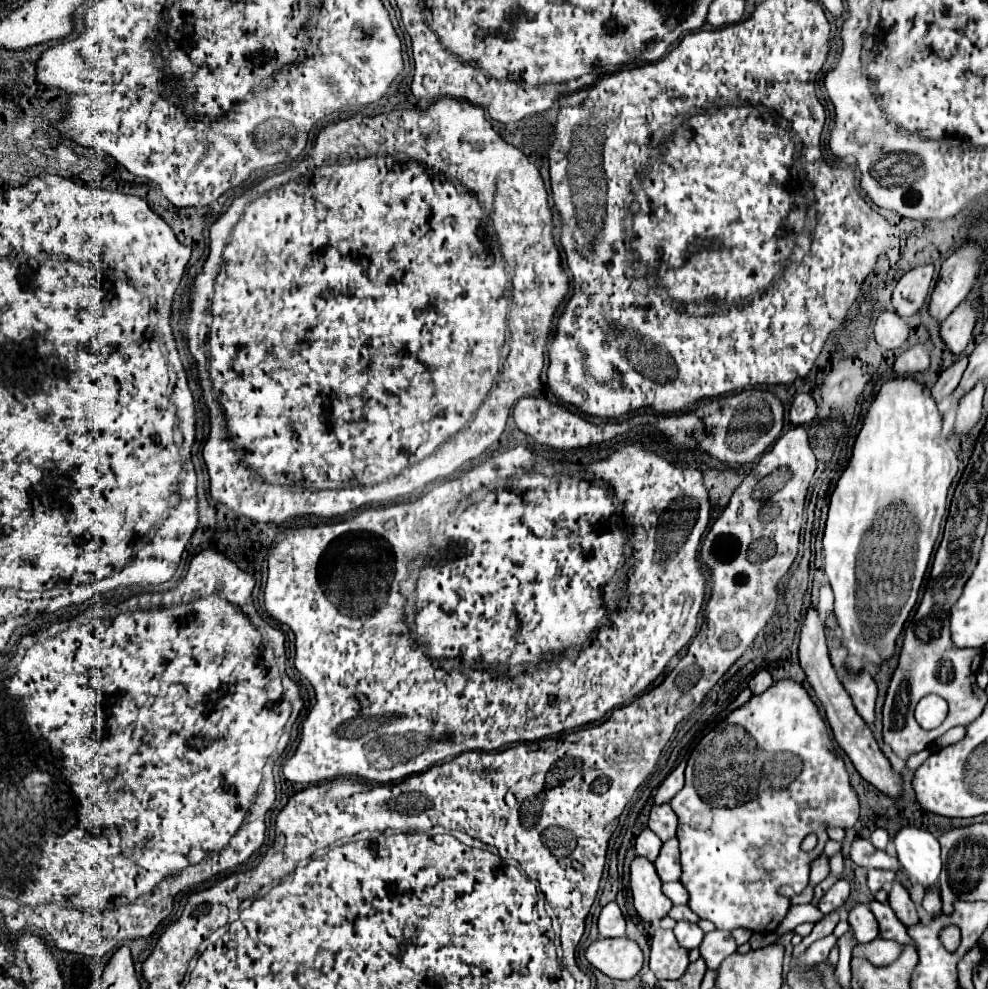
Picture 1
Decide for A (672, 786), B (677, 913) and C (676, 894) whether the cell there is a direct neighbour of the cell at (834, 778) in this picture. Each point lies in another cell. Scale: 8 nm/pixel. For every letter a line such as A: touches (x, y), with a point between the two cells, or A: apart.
A: touches (681, 788)
B: touches (693, 911)
C: touches (686, 891)

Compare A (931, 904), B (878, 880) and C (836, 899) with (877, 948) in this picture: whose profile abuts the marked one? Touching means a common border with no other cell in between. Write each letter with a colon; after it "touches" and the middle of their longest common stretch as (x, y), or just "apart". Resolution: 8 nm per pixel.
A: apart
B: apart
C: apart

